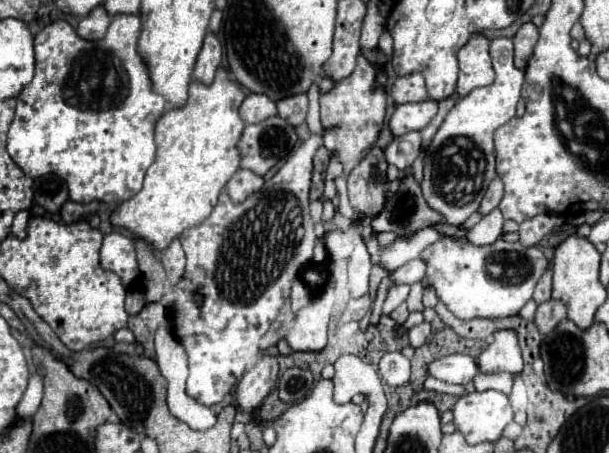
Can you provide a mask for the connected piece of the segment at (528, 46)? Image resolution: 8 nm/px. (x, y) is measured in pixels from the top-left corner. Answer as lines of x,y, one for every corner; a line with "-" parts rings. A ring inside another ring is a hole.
533,23
521,25
517,35
513,37
513,43
515,43
515,67
519,67
521,71
525,69
527,59
533,53
537,37
539,37
539,31
537,31
537,27

